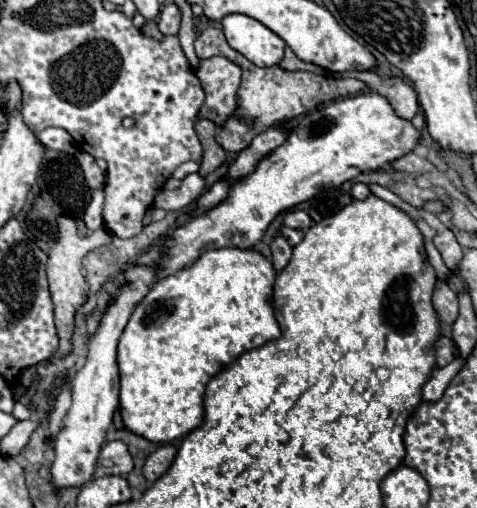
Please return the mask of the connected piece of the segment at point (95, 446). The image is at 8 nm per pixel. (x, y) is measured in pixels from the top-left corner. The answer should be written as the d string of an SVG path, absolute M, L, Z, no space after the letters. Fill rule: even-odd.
M140 265L140 267L128 269L124 275L126 275L126 287L118 295L118 299L108 307L96 333L90 337L86 363L70 379L72 407L68 409L68 415L64 417L62 427L54 437L56 457L50 469L52 485L56 491L68 489L68 487L82 487L94 477L98 455L106 439L106 431L112 425L114 411L118 409L120 379L118 379L118 365L116 365L116 345L132 315L132 309L144 299L150 285L156 281L156 271Z

